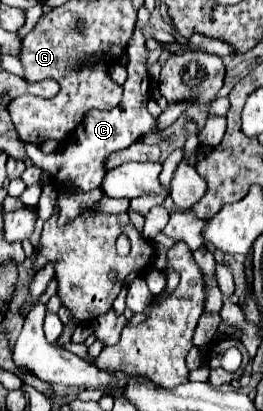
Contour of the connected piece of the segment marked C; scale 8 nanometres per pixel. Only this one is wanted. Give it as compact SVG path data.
M135 28L133 36L129 40L127 56L129 56L129 62L127 62L129 78L123 86L125 88L123 100L113 110L91 110L89 114L85 114L84 120L73 130L73 134L67 138L63 148L53 152L51 156L43 156L43 152L35 144L21 140L27 156L33 160L33 164L43 168L43 170L49 170L49 176L53 178L55 184L59 182L61 186L73 186L79 190L97 188L101 184L101 178L105 178L107 158L113 152L131 146L133 142L137 142L143 134L147 134L153 128L155 120L147 112L147 102L149 102L147 58L149 58L149 50L145 46L145 38L143 38L139 28Z

